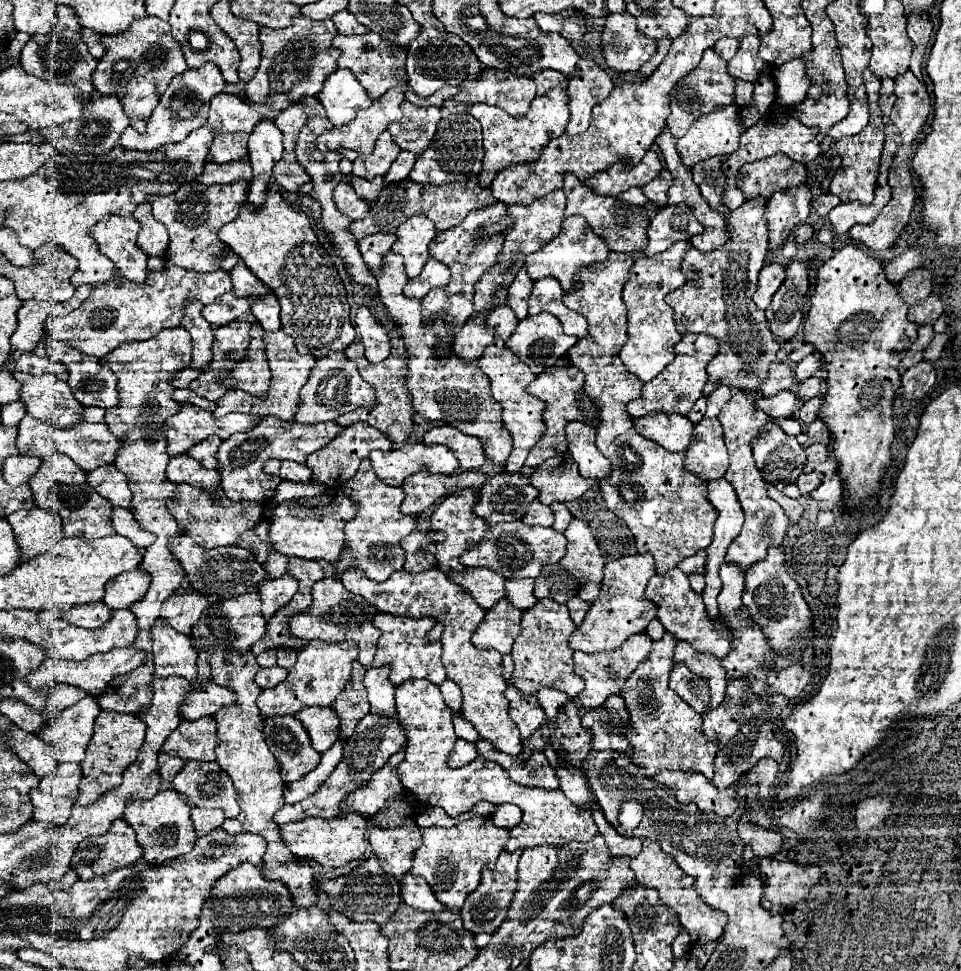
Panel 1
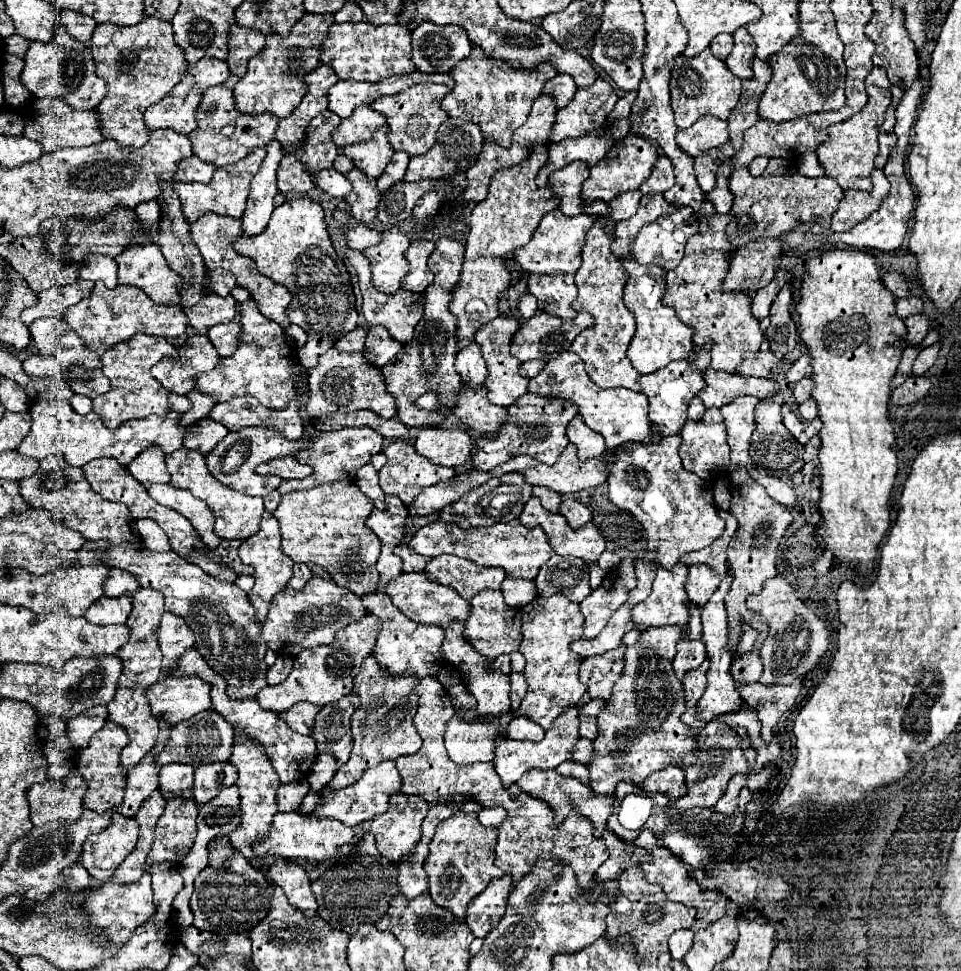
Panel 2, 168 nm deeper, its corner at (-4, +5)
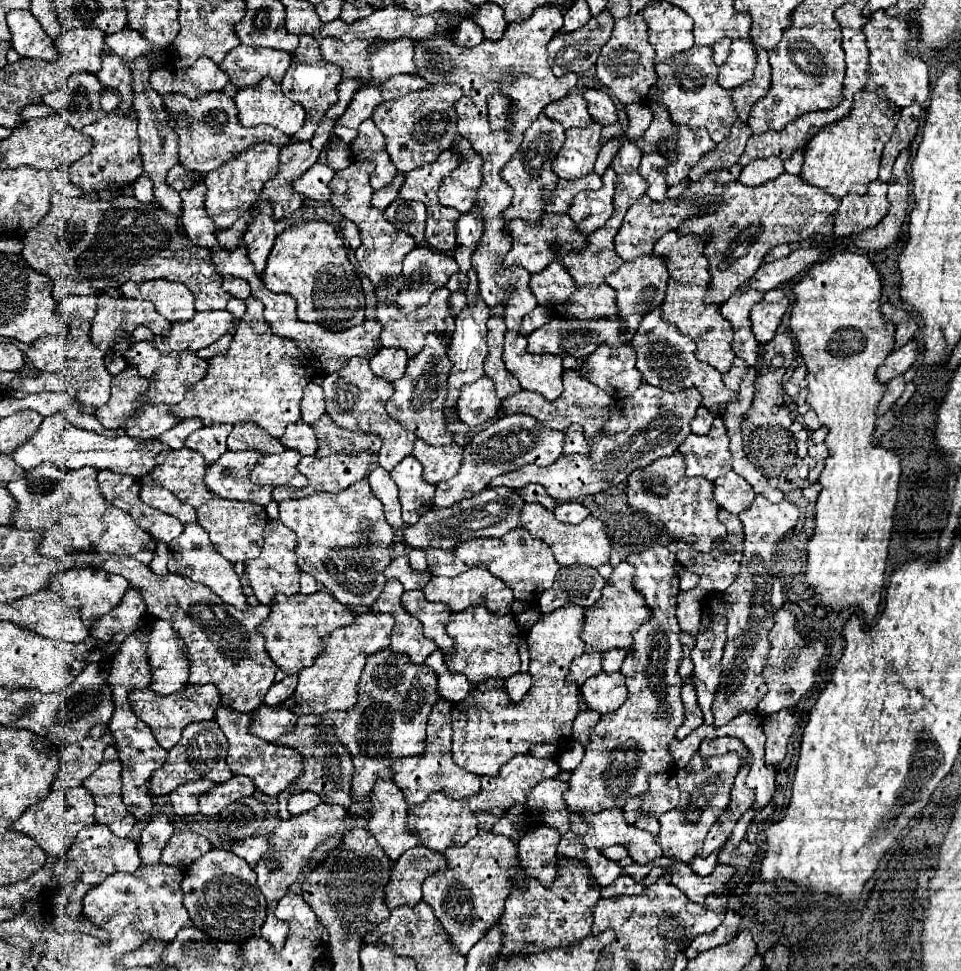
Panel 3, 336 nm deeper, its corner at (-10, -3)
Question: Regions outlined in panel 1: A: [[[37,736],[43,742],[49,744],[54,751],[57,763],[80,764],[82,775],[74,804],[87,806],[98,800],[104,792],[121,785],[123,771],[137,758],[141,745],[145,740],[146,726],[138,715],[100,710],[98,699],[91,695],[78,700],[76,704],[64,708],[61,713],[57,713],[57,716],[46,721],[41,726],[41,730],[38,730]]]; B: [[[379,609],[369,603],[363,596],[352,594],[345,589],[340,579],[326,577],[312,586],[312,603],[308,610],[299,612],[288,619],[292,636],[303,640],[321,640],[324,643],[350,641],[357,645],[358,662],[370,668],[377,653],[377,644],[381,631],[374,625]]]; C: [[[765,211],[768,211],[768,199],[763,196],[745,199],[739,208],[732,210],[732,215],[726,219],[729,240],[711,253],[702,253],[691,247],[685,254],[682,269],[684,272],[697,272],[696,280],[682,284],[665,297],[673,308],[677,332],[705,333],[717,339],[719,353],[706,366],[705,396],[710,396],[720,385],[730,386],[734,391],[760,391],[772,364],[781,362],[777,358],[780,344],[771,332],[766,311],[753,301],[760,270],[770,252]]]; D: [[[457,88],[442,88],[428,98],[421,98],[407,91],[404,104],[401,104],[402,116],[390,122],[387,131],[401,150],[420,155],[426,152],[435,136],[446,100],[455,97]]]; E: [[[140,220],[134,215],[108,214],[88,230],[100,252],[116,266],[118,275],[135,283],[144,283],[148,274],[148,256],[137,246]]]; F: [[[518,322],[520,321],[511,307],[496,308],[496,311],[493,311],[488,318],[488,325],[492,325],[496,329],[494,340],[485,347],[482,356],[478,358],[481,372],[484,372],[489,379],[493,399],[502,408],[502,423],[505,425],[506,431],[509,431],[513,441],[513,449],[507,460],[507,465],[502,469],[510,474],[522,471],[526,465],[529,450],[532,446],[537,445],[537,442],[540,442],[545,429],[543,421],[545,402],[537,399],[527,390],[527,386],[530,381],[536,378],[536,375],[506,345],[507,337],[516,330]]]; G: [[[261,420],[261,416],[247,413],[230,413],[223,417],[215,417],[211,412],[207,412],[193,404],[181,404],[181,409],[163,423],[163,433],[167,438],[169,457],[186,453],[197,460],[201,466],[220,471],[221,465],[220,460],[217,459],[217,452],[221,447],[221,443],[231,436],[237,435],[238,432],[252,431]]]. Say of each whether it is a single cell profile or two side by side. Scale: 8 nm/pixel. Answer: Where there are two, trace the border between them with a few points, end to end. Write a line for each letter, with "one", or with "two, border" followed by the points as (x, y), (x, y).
A: two, border (100, 710), (94, 719), (92, 736), (86, 745), (85, 755), (80, 763)
B: one
C: one
D: two, border (407, 101), (419, 106), (435, 106), (441, 111)
E: one
F: one
G: two, border (223, 441), (217, 435), (211, 435), (195, 443), (185, 452)

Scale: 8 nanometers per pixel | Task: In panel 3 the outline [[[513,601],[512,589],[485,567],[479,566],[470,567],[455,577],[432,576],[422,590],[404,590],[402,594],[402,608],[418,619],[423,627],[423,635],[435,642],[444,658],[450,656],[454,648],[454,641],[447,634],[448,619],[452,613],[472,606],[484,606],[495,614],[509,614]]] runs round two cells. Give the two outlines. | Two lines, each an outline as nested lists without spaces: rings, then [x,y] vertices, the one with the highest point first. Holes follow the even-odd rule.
[[[474,566],[455,577],[432,576],[422,589],[428,601],[445,603],[452,613],[458,613],[472,606],[484,606],[495,614],[509,614],[514,593],[501,579],[492,575],[485,567]]]
[[[404,590],[402,608],[418,619],[423,635],[435,642],[444,658],[450,656],[454,648],[454,641],[447,634],[451,609],[445,603],[428,601],[422,590]]]

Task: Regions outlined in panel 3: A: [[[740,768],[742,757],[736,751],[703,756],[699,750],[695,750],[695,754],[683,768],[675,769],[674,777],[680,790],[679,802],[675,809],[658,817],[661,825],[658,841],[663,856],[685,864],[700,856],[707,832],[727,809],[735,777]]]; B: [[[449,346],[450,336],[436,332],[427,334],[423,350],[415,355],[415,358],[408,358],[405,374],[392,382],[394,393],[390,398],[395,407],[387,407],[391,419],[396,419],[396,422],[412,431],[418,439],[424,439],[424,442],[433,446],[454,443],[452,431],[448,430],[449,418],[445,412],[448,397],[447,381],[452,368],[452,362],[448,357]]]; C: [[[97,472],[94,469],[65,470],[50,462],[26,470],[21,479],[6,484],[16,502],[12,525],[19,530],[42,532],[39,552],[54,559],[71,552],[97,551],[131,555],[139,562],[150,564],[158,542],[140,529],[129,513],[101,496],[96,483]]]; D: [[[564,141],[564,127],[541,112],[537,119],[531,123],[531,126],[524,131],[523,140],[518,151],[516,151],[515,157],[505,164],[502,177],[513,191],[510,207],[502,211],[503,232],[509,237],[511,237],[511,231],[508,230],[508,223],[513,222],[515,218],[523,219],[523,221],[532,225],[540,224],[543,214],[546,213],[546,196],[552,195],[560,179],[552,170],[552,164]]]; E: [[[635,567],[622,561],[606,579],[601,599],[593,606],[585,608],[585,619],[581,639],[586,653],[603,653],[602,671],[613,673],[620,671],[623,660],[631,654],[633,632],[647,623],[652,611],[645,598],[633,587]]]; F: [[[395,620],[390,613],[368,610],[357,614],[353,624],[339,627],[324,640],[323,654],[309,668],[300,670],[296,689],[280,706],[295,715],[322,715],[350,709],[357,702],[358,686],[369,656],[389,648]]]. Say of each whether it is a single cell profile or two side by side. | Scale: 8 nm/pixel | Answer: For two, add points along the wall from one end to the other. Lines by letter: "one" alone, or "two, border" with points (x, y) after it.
A: one
B: one
C: one
D: one
E: two, border (630, 647), (619, 647), (603, 653)
F: one

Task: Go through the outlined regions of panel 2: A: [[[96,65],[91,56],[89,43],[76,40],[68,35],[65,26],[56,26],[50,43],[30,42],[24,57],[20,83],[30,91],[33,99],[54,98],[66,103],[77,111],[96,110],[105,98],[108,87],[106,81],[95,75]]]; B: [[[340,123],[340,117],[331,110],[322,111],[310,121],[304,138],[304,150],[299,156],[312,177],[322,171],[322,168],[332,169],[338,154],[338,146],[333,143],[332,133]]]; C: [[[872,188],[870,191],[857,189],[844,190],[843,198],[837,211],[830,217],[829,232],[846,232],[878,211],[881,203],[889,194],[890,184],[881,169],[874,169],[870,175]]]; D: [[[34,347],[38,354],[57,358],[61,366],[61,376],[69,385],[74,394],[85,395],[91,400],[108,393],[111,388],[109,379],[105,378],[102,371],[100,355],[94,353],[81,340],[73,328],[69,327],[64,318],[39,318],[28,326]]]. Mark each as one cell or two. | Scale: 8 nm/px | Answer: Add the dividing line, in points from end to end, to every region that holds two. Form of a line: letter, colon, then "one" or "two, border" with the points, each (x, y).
A: one
B: one
C: one
D: one

